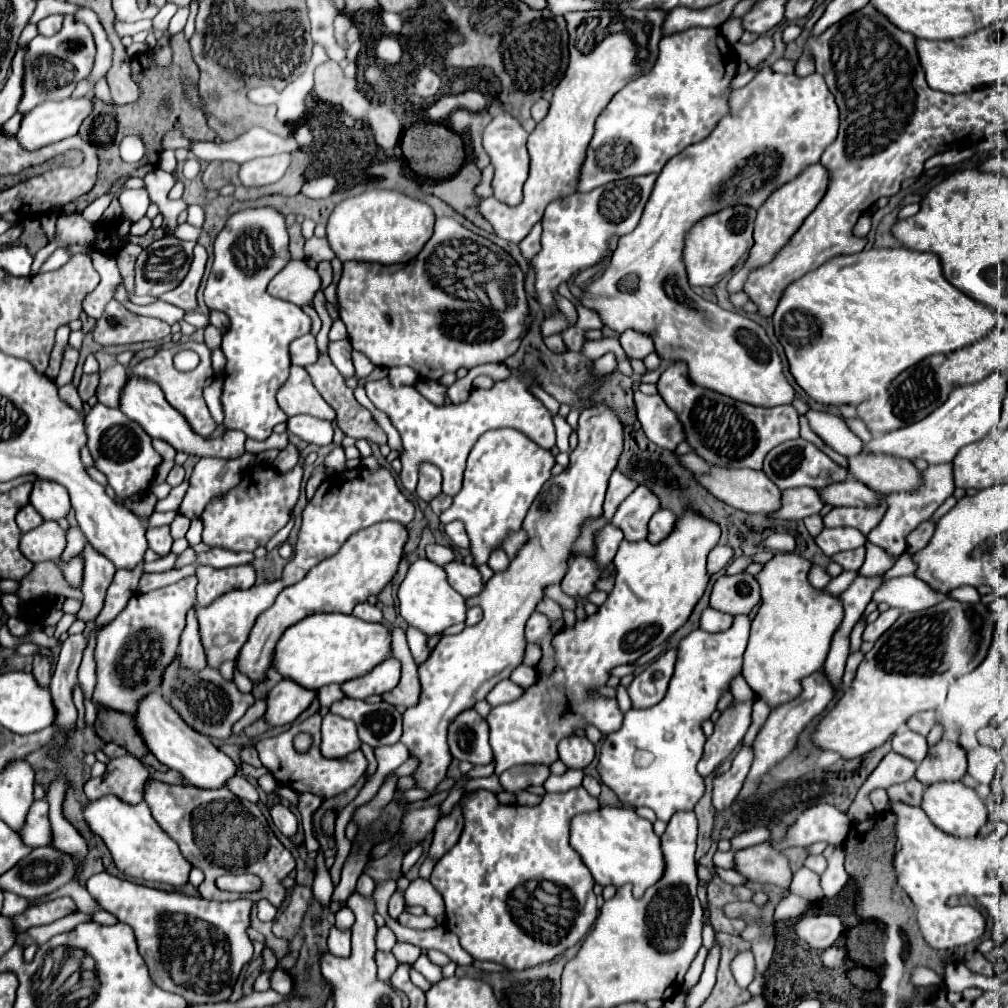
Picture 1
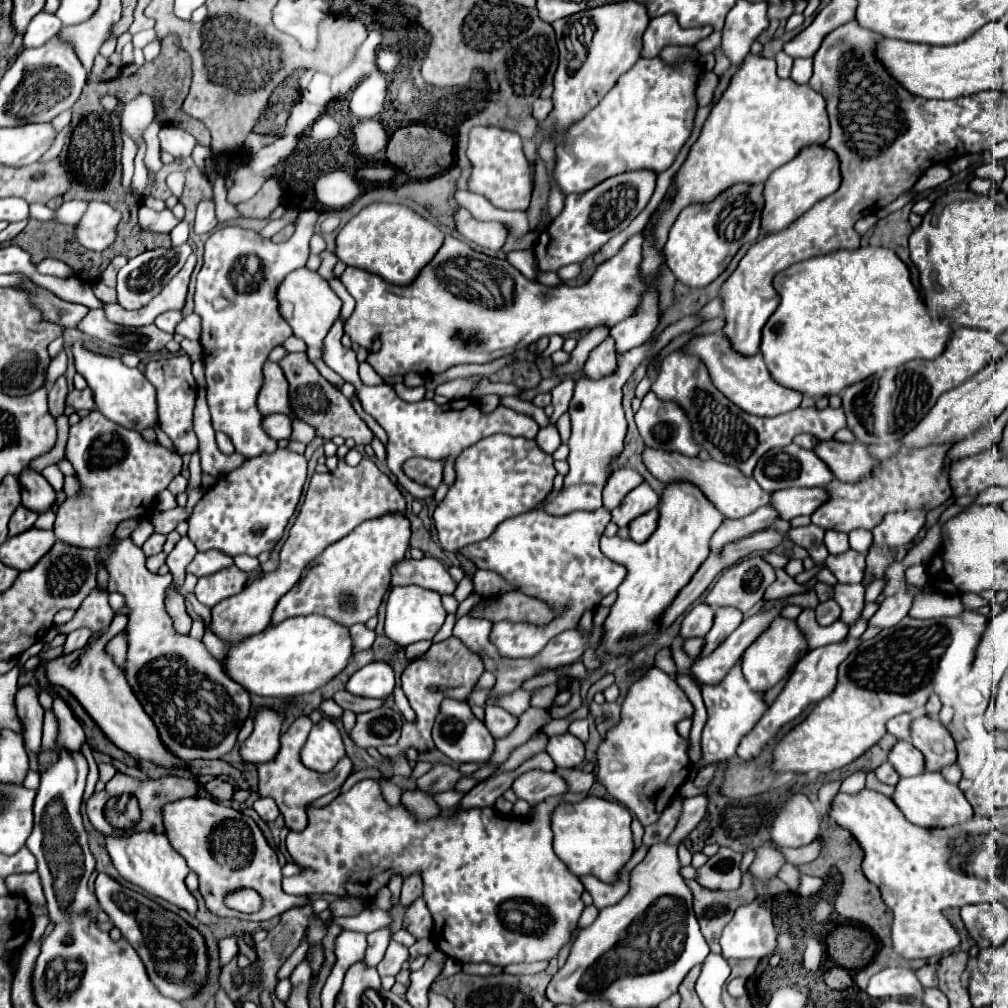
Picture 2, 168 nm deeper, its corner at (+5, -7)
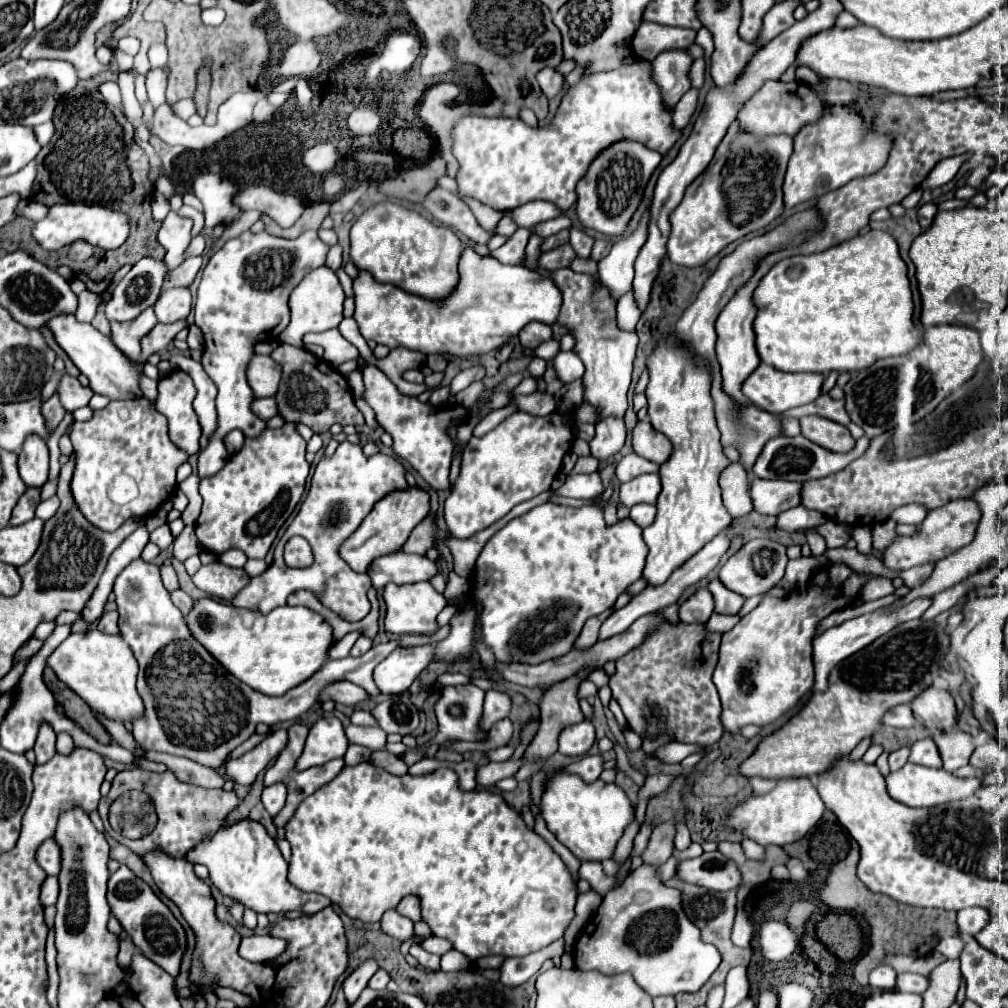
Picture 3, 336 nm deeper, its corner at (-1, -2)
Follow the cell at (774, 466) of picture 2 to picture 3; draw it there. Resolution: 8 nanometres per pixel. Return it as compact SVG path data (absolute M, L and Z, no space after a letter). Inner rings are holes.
M795 436L795 438L773 438L765 444L761 456L757 458L755 466L753 466L753 474L757 478L763 480L795 480L795 482L809 482L809 480L817 480L829 474L835 474L839 470L843 470L849 462L853 462L855 458L862 456L863 452L869 448L867 436L857 440L857 446L853 448L853 452L849 454L837 454L837 452L829 452L821 446L817 446L815 442L803 438L803 436Z

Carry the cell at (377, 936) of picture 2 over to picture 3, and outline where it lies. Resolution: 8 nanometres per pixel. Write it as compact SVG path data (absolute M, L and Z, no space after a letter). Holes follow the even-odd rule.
M367 958L365 962L361 962L349 976L347 980L343 982L343 992L351 1002L355 1002L359 998L359 994L365 990L367 982L371 980L371 976L379 970L379 962L375 962L375 958Z

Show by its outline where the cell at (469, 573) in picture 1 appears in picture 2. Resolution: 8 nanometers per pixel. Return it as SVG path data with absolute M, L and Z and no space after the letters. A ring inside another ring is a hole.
M423 557L421 561L403 559L401 563L395 563L391 569L391 587L395 587L395 585L419 585L419 587L425 587L425 589L431 589L437 593L453 593L457 587L457 583L451 579L447 569L435 557Z

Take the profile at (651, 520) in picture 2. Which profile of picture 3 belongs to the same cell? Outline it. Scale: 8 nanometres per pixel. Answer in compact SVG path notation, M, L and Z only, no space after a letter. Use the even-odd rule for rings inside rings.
M637 504L631 508L631 518L637 522L637 526L641 528L647 528L651 526L651 522L655 520L655 514L657 514L657 508L653 504Z

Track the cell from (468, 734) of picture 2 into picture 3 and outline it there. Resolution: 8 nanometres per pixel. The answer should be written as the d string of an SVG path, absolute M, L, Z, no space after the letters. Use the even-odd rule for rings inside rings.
M475 684L445 686L435 704L439 732L435 744L443 742L483 742L487 734L479 730L485 692Z

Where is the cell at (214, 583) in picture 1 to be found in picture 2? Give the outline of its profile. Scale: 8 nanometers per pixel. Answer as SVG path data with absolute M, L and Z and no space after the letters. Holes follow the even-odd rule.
M235 565L225 567L217 573L199 577L199 583L195 587L195 597L207 607L215 607L219 601L241 593L249 577L251 573L239 571Z

